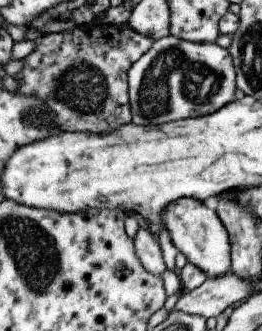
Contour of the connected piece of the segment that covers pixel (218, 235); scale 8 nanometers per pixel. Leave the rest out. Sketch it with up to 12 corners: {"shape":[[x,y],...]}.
{"shape":[[183,197],[164,208],[175,247],[207,278],[231,272],[216,212]]}

